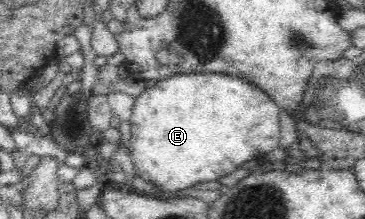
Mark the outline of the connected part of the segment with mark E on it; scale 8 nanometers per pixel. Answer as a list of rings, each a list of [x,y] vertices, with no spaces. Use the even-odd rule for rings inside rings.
[[[178,73],[168,77],[166,80],[157,81],[153,88],[147,88],[137,96],[134,101],[134,108],[130,119],[131,134],[130,152],[134,162],[135,173],[145,181],[152,182],[159,186],[159,192],[176,192],[192,188],[193,184],[198,182],[217,181],[219,177],[229,175],[235,171],[237,166],[241,166],[247,160],[254,160],[258,156],[264,156],[275,150],[280,145],[281,127],[280,127],[280,109],[265,91],[259,89],[259,86],[249,83],[243,77],[235,77],[223,73]]]

